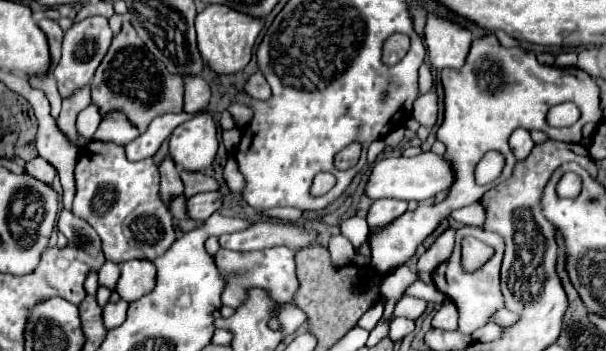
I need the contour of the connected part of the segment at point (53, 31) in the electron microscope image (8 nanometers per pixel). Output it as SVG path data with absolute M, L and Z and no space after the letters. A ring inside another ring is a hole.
M41 19L39 27L43 29L43 33L49 39L49 47L51 47L53 59L59 59L59 55L61 55L61 27L55 21L51 21L51 19Z

